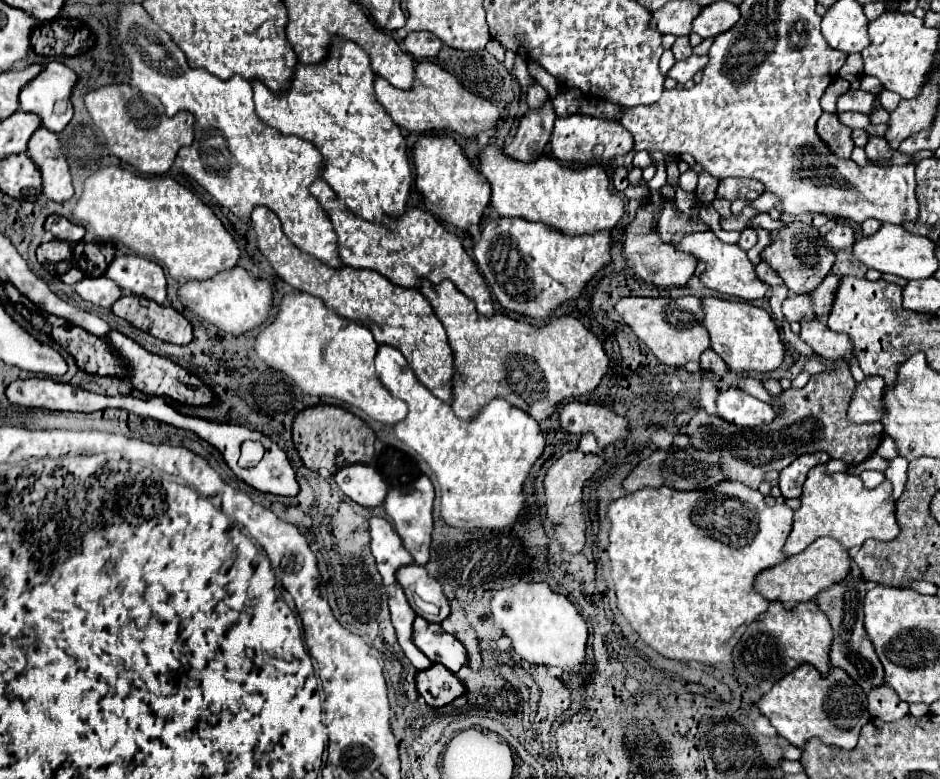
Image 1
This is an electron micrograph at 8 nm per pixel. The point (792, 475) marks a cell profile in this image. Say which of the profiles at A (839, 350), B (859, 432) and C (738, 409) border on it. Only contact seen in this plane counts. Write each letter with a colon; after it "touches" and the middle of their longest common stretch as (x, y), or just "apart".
A: apart
B: touches (806, 453)
C: apart

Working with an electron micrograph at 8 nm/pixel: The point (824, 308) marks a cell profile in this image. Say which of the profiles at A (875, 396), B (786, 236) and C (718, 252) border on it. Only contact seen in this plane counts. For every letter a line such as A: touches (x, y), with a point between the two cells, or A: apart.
A: apart
B: touches (821, 282)
C: apart

